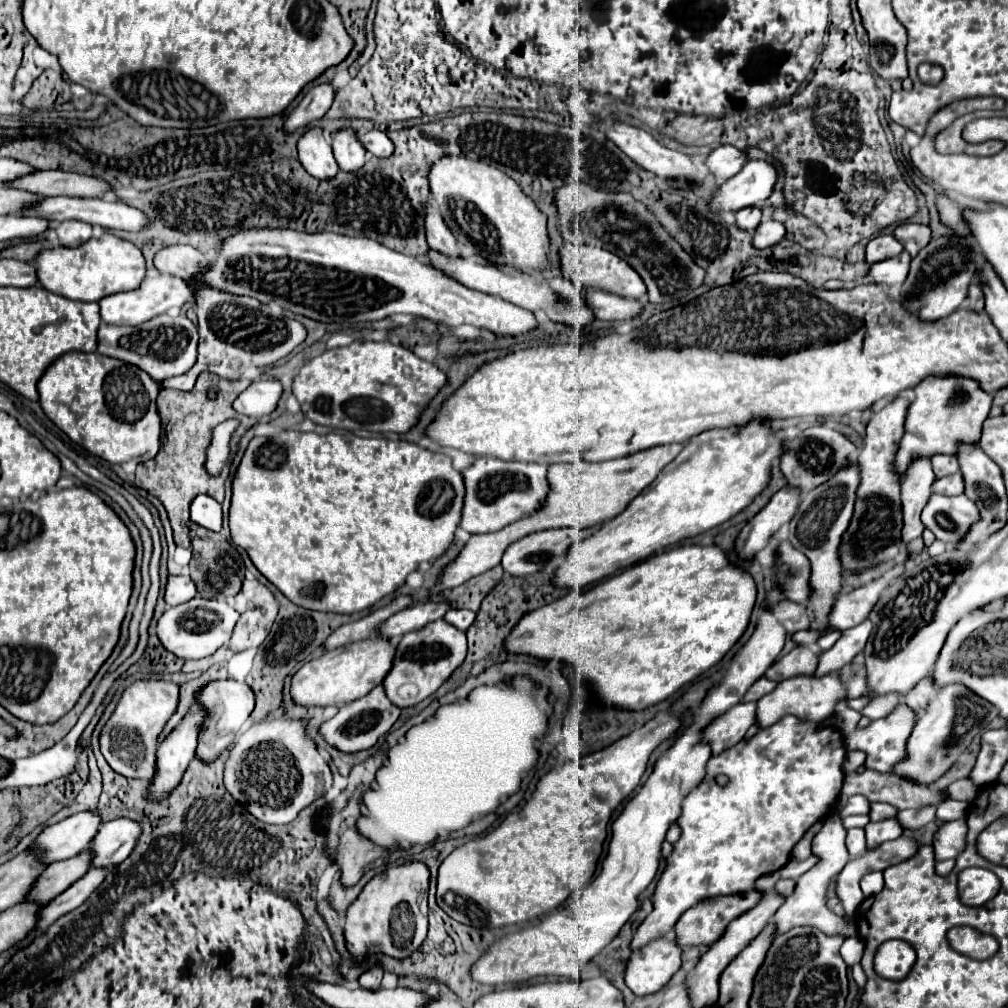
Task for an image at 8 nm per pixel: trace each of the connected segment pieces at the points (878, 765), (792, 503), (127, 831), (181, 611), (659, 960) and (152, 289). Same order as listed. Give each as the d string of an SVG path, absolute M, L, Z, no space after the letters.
M898 704L886 718L872 720L866 728L860 728L856 720L844 720L844 734L846 734L846 746L848 750L864 750L868 754L866 768L878 770L878 772L890 772L898 760L906 760L906 740L910 738L910 728L914 728L914 722L918 720L916 712L910 712L906 704Z
M782 488L778 490L772 500L742 528L736 540L736 552L740 558L752 558L758 550L768 546L770 536L786 524L798 506L798 490L796 488Z
M114 818L102 824L94 838L94 866L112 866L126 860L138 842L138 832L142 828L138 828L136 820Z
M194 598L176 608L168 608L162 614L162 618L158 620L158 638L164 644L164 648L174 652L176 656L184 660L188 658L198 660L214 654L220 646L226 646L236 622L238 622L238 612L228 602Z
M658 936L626 960L626 986L636 996L654 994L668 984L682 962L682 948L674 936Z
M158 274L154 278L144 278L140 288L130 290L130 292L118 292L102 298L100 304L100 318L106 324L116 324L116 326L138 326L146 320L152 320L154 316L160 316L168 312L170 308L180 308L188 298L192 298L190 286L176 276L164 276Z

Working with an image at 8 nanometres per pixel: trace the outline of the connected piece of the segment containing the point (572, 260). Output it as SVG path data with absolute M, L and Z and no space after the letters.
M580 246L578 250L568 250L566 254L562 254L560 262L562 262L564 276L568 276L572 282L576 278L578 284L582 284L582 286L588 286L588 288L604 288L606 292L620 294L620 296L626 296L626 298L644 298L647 292L642 278L624 260L620 260L616 254L612 254L608 250L592 248L592 246Z

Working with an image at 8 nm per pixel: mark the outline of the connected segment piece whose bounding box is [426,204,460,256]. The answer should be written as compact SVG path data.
M426 204L426 238L430 248L436 252L446 252L446 256L460 256L456 238L432 204Z

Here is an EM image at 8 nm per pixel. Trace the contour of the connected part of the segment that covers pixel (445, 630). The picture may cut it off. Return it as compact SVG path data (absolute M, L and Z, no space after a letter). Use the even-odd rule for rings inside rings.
M456 608L456 610L446 612L444 620L432 622L432 634L430 634L430 628L426 626L426 628L408 632L400 640L398 654L394 658L394 666L384 680L386 696L390 698L392 704L396 704L400 708L414 706L414 704L426 700L430 694L434 694L450 678L450 674L466 658L466 634L464 632L474 622L474 616L476 614L472 610L458 610ZM446 622L450 622L450 624L446 624Z

